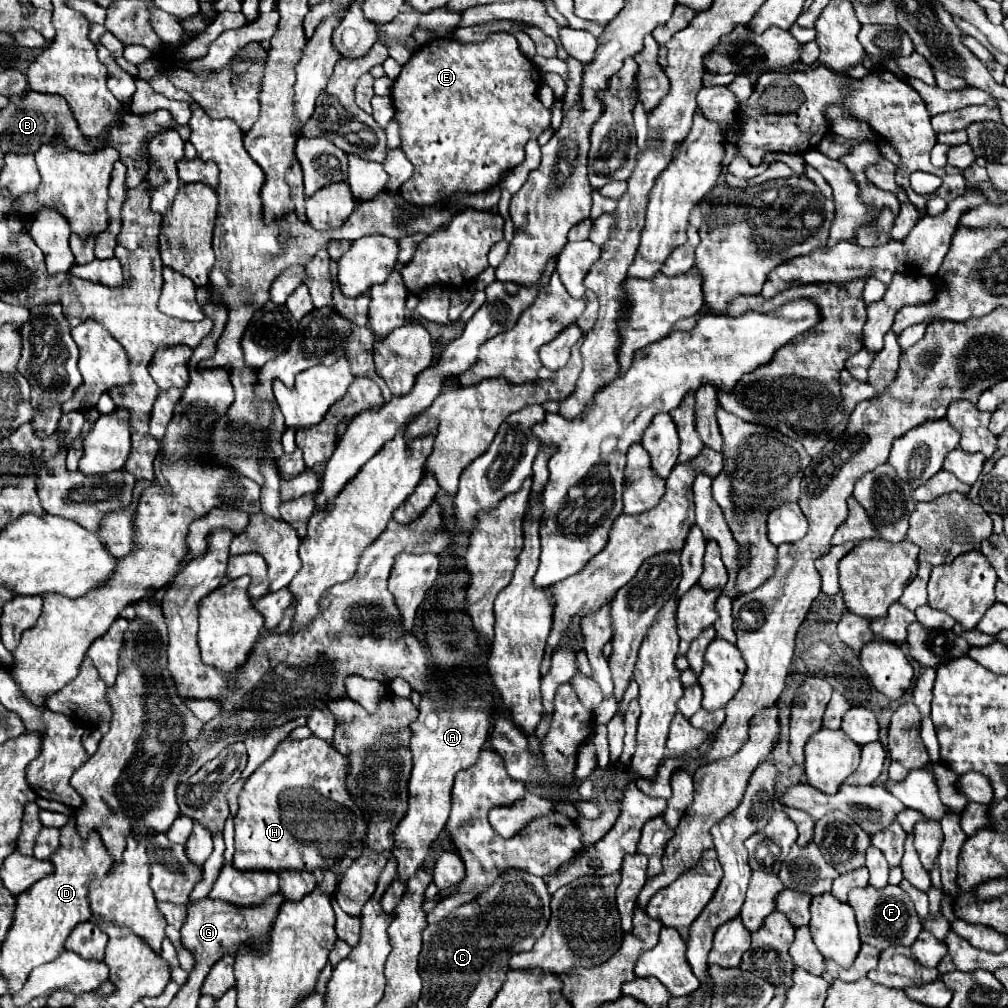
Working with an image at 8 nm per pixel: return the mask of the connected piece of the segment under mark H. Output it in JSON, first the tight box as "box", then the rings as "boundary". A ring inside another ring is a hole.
{"box":[233,735,355,871],"boundary":[[[315,735],[301,739],[301,741],[293,741],[293,739],[285,739],[279,743],[277,751],[263,763],[257,767],[257,771],[245,781],[245,787],[239,795],[239,811],[235,815],[235,855],[233,855],[233,867],[239,871],[315,871],[321,869],[321,859],[325,859],[325,855],[321,855],[321,851],[317,851],[317,847],[313,847],[313,843],[325,843],[325,839],[337,839],[337,823],[345,821],[345,811],[341,811],[341,807],[337,807],[337,803],[345,803],[345,807],[355,807],[353,799],[349,797],[347,789],[345,789],[345,781],[349,775],[349,761],[327,741],[317,739]]]}

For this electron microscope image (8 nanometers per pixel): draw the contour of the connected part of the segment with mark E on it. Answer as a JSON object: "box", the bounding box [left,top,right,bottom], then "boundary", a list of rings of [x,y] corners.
{"box":[391,33,551,205],"boundary":[[[491,33],[487,37],[487,41],[483,43],[459,43],[455,39],[447,39],[447,37],[439,37],[433,39],[427,45],[423,45],[421,49],[417,49],[413,53],[413,57],[403,65],[401,75],[395,79],[393,89],[391,89],[391,99],[395,103],[395,117],[401,125],[401,149],[407,155],[407,159],[413,163],[415,171],[411,175],[411,179],[401,185],[401,195],[415,205],[439,205],[443,201],[447,201],[451,195],[455,195],[457,191],[467,191],[467,193],[479,193],[485,191],[489,187],[495,187],[501,183],[501,177],[507,175],[511,169],[515,169],[517,165],[521,165],[525,161],[525,145],[531,139],[537,139],[549,125],[551,125],[551,111],[547,107],[543,107],[543,103],[537,99],[537,89],[541,83],[541,73],[539,69],[521,53],[517,39],[511,33]]]}

